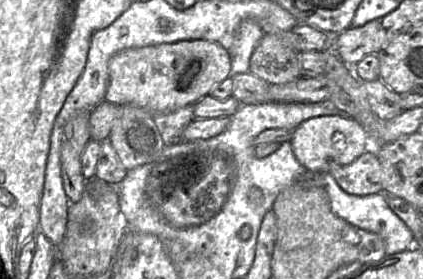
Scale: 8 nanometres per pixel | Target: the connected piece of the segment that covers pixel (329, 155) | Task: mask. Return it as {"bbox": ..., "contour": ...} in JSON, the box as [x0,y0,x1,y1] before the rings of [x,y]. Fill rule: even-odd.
{"bbox":[290,115,367,172],"contour":[[[324,115],[307,119],[292,133],[290,144],[298,162],[314,172],[329,172],[331,165],[348,165],[361,156],[367,145],[364,128],[348,116]]]}

